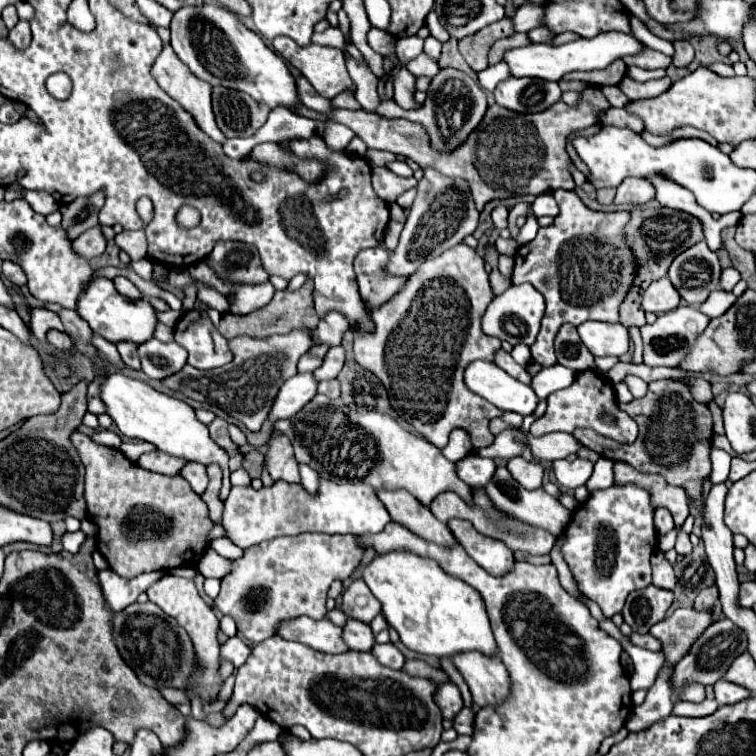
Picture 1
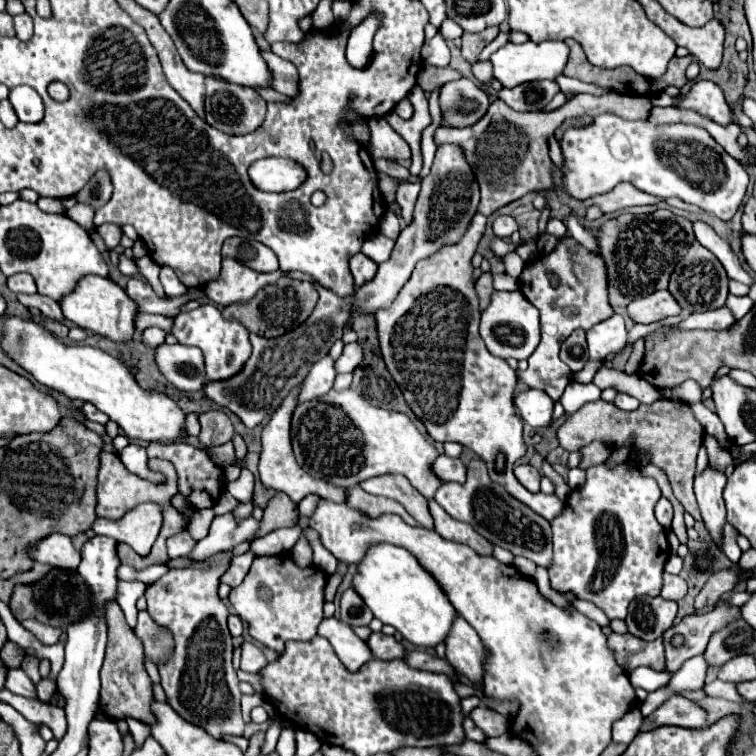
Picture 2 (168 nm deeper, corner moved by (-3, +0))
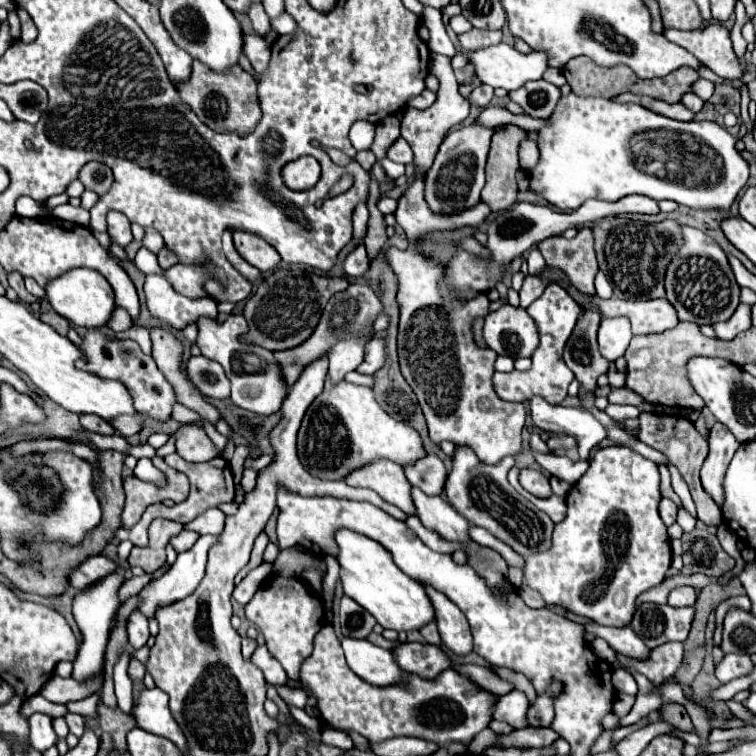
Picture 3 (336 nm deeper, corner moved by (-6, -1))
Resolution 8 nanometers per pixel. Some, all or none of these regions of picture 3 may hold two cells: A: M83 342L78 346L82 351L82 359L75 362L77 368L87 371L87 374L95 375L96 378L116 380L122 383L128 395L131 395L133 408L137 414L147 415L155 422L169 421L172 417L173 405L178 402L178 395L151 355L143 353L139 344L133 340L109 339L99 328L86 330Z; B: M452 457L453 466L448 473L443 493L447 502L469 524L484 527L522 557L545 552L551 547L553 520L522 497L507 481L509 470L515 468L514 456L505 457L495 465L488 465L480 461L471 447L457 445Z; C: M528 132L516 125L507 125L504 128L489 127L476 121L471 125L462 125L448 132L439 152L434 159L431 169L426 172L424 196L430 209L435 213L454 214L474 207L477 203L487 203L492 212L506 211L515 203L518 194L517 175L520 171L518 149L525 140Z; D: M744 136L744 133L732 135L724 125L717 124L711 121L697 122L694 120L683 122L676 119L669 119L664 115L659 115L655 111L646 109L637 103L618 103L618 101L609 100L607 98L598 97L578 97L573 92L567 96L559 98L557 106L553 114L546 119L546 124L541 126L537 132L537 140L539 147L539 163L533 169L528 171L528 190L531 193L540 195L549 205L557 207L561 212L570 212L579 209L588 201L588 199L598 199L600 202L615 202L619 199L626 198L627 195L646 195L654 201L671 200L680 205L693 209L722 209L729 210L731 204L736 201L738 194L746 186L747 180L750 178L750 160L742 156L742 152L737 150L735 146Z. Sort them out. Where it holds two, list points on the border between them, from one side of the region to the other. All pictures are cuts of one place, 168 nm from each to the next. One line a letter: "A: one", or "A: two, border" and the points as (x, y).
A: one
B: one
C: two, border (496, 128), (489, 143), (489, 150), (484, 165), (485, 182), (479, 193), (481, 201)
D: one

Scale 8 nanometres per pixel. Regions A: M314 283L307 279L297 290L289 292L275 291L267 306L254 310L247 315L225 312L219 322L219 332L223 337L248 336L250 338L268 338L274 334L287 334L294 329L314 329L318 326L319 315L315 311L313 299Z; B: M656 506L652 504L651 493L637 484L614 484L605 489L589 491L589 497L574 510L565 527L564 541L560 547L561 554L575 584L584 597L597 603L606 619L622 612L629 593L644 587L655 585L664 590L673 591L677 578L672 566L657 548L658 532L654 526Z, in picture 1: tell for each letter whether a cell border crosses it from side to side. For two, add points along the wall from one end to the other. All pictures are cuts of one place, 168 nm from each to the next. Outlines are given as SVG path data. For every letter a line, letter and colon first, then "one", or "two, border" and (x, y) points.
A: one
B: two, border (658, 551), (649, 560), (652, 584)

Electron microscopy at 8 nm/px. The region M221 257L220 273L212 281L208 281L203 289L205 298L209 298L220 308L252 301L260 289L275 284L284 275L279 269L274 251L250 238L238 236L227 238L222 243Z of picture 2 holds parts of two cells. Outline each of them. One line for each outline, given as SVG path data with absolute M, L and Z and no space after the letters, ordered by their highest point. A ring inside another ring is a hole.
M233 236L222 243L222 258L232 258L255 272L272 273L279 270L276 254L271 248L250 238Z
M222 258L220 273L206 283L203 293L216 306L228 307L252 301L260 289L275 284L283 275L280 269L272 273L255 272L232 258Z

